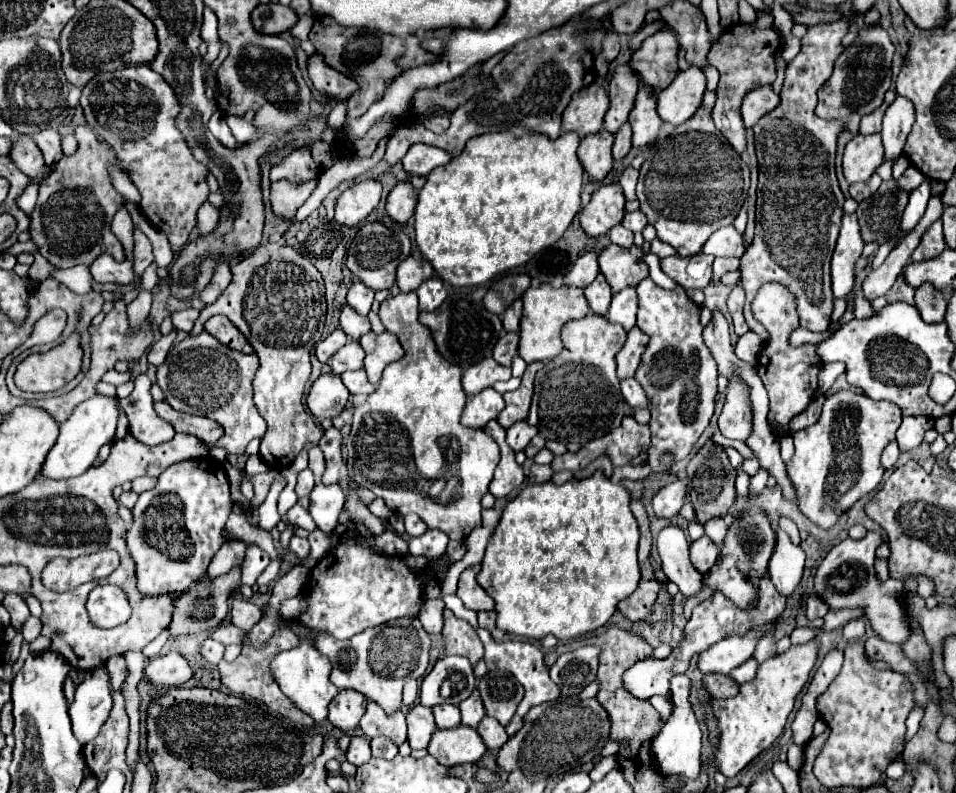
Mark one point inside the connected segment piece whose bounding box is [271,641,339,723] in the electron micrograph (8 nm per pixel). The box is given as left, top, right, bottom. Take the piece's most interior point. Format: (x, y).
(303, 674)

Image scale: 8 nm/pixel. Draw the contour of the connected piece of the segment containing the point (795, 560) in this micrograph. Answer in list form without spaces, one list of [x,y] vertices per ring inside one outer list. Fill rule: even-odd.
[[[773,527],[773,529],[777,533],[777,545],[773,549],[773,557],[769,559],[769,575],[775,587],[785,597],[789,597],[801,581],[803,565],[805,565],[805,551],[793,545],[789,535],[783,529],[779,527]]]

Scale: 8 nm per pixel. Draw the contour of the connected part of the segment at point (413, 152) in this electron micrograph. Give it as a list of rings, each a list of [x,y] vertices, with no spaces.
[[[415,143],[403,157],[403,169],[409,175],[427,177],[435,167],[447,165],[449,161],[451,161],[451,157],[443,149],[437,149],[437,147],[425,145],[425,143]]]

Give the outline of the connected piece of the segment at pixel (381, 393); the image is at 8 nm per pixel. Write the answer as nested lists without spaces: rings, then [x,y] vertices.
[[[399,293],[381,303],[379,317],[389,333],[395,333],[405,349],[405,357],[391,363],[381,377],[379,387],[353,411],[351,435],[345,441],[347,447],[347,471],[351,481],[373,491],[385,501],[385,505],[399,513],[419,515],[429,529],[439,529],[455,541],[465,541],[469,533],[481,525],[481,497],[493,479],[493,471],[499,463],[499,447],[483,429],[469,429],[459,423],[467,395],[461,387],[461,369],[441,359],[437,353],[429,329],[425,329],[417,317],[417,295]]]

